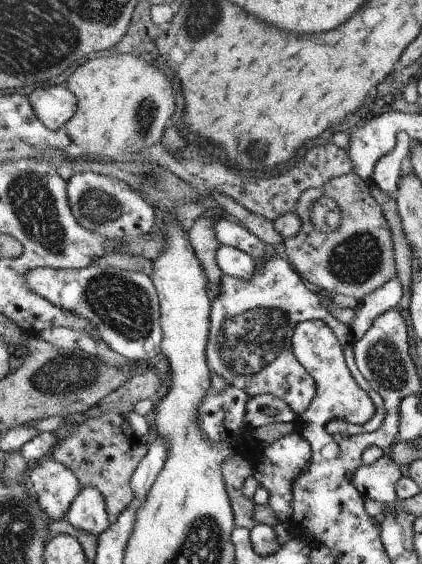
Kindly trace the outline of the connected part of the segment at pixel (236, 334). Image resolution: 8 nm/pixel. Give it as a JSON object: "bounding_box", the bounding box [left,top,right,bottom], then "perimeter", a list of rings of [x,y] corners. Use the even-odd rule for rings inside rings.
{"bounding_box":[207,254,386,436],"perimeter":[[[280,254],[271,257],[267,262],[256,264],[256,272],[250,280],[222,274],[219,296],[216,296],[212,304],[211,340],[207,343],[208,366],[212,369],[212,374],[224,378],[228,385],[235,386],[238,390],[244,390],[250,398],[272,394],[282,402],[286,402],[286,406],[296,416],[301,416],[314,400],[316,382],[297,361],[291,348],[292,335],[295,334],[295,328],[300,322],[320,320],[338,338],[354,380],[368,393],[375,408],[374,416],[364,424],[332,420],[326,425],[326,432],[342,436],[375,432],[386,418],[384,401],[357,367],[353,352],[354,340],[357,338],[354,338],[352,330],[346,330],[346,324],[330,316],[326,306],[330,308],[332,298],[330,295],[328,298],[324,296],[326,294],[316,296],[314,290],[310,292],[306,284],[300,280],[300,276],[290,268],[286,258],[284,260],[280,258]],[[314,298],[316,298],[316,308],[314,308]]]}

